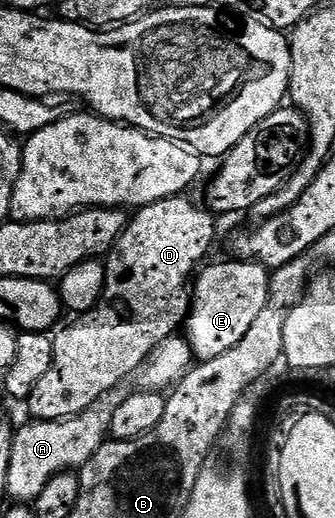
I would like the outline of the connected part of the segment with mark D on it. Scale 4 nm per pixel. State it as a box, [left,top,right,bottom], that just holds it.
[25,195,215,421]

